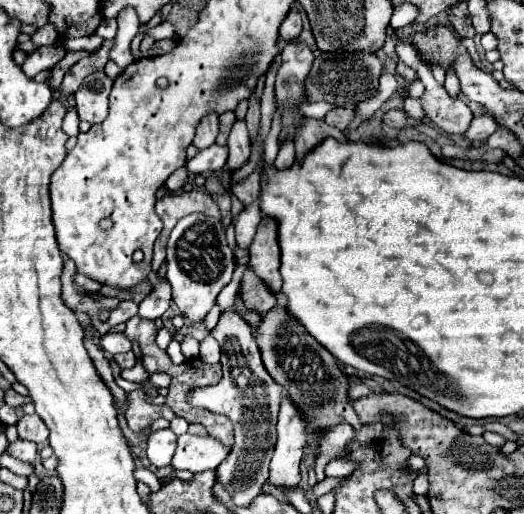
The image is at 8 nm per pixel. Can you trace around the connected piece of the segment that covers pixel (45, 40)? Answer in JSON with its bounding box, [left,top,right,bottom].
[31,23,58,47]

